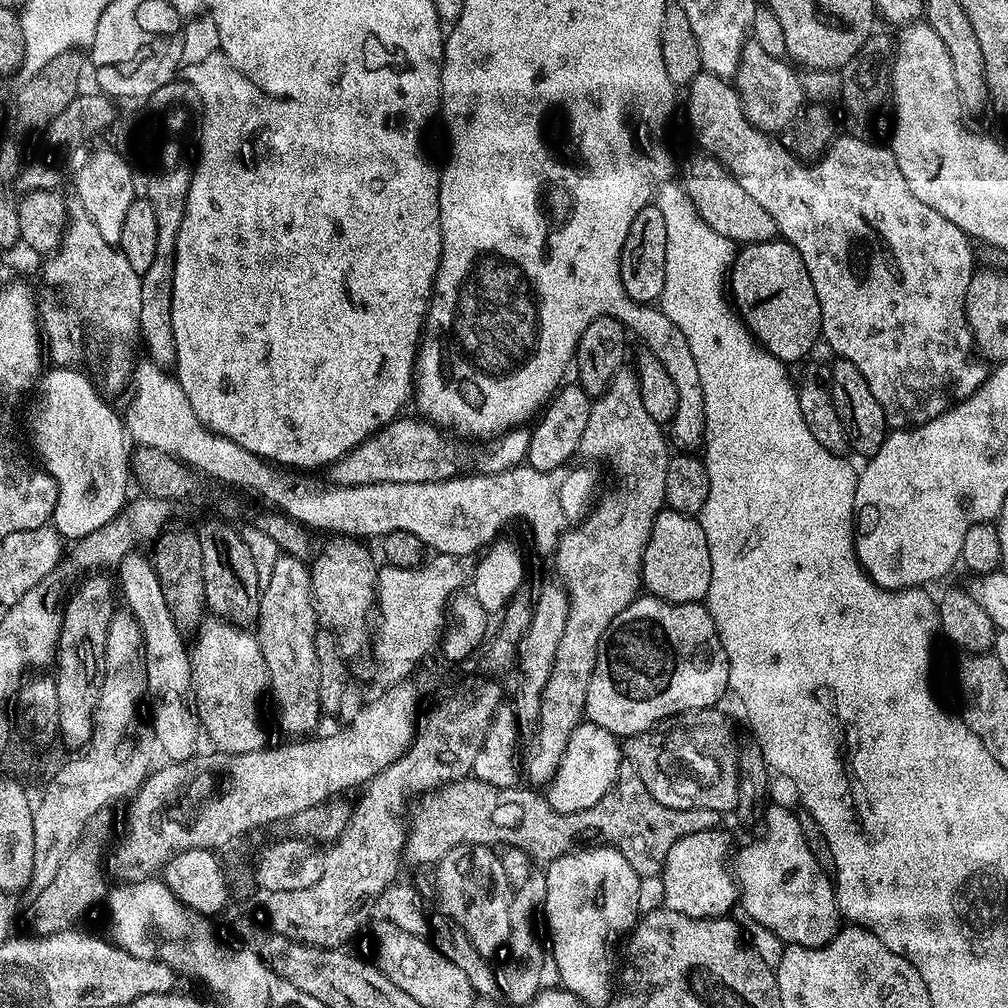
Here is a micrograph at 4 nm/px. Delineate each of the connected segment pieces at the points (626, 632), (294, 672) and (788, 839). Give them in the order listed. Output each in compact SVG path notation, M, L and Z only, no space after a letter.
M644 594L616 615L606 634L602 634L602 642L598 642L598 658L586 690L584 715L617 738L631 738L653 728L659 720L669 720L671 716L691 712L694 708L719 705L720 695L728 691L728 655L707 607L703 603L669 604L666 600Z
M280 554L270 571L270 582L260 593L254 635L269 671L270 695L276 703L276 720L288 738L311 737L322 717L318 698L318 654L314 654L317 631L318 617L316 601L312 599L309 565L296 557Z
M769 807L764 820L764 827L765 826L767 831L764 834L764 840L756 840L753 844L746 845L745 848L741 850L740 857L738 857L737 860L735 857L734 860L734 875L738 885L739 907L741 909L744 907L744 912L752 919L751 923L753 925L759 926L765 933L773 932L778 939L784 940L783 943L785 945L797 944L798 946L806 946L807 948L821 948L823 944L829 944L842 927L842 917L840 914L840 907L836 904L836 890L833 881L830 879L829 873L825 868L816 861L814 854L810 854L810 846L802 834L800 818L795 811L792 813L788 808Z

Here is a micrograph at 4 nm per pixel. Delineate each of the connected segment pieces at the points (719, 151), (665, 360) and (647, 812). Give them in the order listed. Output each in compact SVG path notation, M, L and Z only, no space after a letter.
M702 70L692 79L690 91L692 93L688 96L688 120L692 123L692 132L696 135L697 142L704 147L701 149L707 155L719 160L732 173L738 186L742 186L742 190L746 190L746 194L756 199L759 205L774 218L779 235L792 244L794 250L798 250L802 262L806 262L806 270L810 270L810 278L814 282L814 294L818 294L823 343L828 343L837 352L835 355L839 359L854 362L854 366L862 370L862 378L866 378L866 386L870 386L874 398L878 398L889 429L915 428L918 424L930 422L953 404L961 404L963 400L976 393L987 382L990 368L972 357L974 339L971 327L968 325L966 292L970 290L970 278L974 271L973 241L961 228L954 226L954 222L942 218L938 210L926 206L926 202L922 202L922 198L918 198L914 190L910 190L910 186L906 186L906 178L902 178L902 170L898 170L898 162L891 150L887 147L879 148L876 144L867 144L864 140L855 140L852 136L841 135L827 145L822 158L815 161L816 168L807 168L803 164L805 161L789 145L788 149L786 145L779 144L776 141L779 139L775 135L760 132L744 117L740 94L727 79Z
M636 304L634 311L626 318L631 335L641 340L643 347L666 366L666 374L678 389L678 410L670 421L670 440L680 450L696 450L701 447L704 438L704 395L702 394L702 378L698 375L698 366L694 362L694 354L690 351L690 342L686 342L686 334L666 318L659 307L651 304Z
M635 774L621 775L616 784L602 798L602 802L594 802L590 810L578 810L574 814L562 814L550 806L550 802L543 795L540 796L531 787L520 788L513 786L509 788L499 788L488 785L484 781L475 778L467 778L447 784L439 789L435 794L429 795L428 800L420 808L420 813L416 818L411 819L410 827L407 829L406 854L418 864L429 864L435 866L440 863L440 857L445 856L454 846L463 844L486 844L497 846L502 844L505 849L520 848L533 861L541 860L544 866L557 860L560 856L565 856L567 852L573 851L577 846L607 846L616 848L634 866L634 870L640 877L660 876L664 870L666 854L670 854L670 846L678 842L678 838L686 838L686 834L698 834L698 830L710 830L717 827L722 820L721 813L714 810L702 810L701 808L691 808L682 810L681 808L671 808L662 806L646 790L646 782Z

